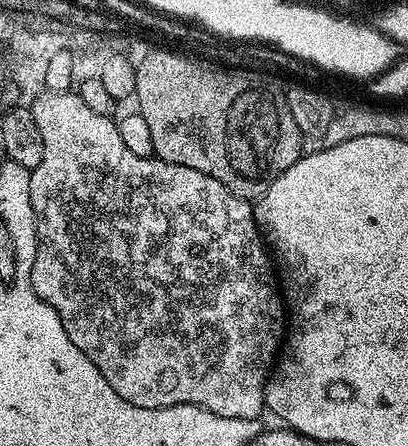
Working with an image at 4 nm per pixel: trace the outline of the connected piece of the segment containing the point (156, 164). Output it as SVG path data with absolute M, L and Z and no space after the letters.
M44 90L41 94L33 96L29 108L32 117L36 117L36 125L40 129L40 137L44 140L44 158L40 160L40 165L36 165L36 169L30 173L30 200L32 201L32 213L36 213L36 233L38 234L36 261L32 265L30 284L43 301L48 305L52 305L52 309L56 309L56 313L60 317L64 329L68 329L68 337L72 337L72 345L76 345L76 349L80 349L80 353L84 353L84 357L88 357L88 361L92 361L92 365L96 365L96 369L100 373L104 373L104 381L108 381L108 385L112 385L112 389L116 389L116 393L120 393L120 397L124 397L126 403L140 405L144 409L160 409L161 407L175 407L176 405L196 405L197 407L208 409L220 417L258 419L263 414L266 405L266 380L270 378L272 364L279 354L284 342L284 336L288 330L288 312L284 306L284 296L280 290L279 280L276 278L275 264L272 262L271 256L264 246L264 240L259 232L258 223L254 220L254 209L251 200L236 197L236 193L232 193L224 185L220 185L220 181L216 181L216 177L208 177L208 173L200 173L196 169L188 169L184 165L165 163L163 159L157 157L146 158L136 156L135 153L132 153L124 145L123 138L120 137L120 133L118 132L117 122L111 116L96 113L88 105L84 105L84 101L73 90Z

